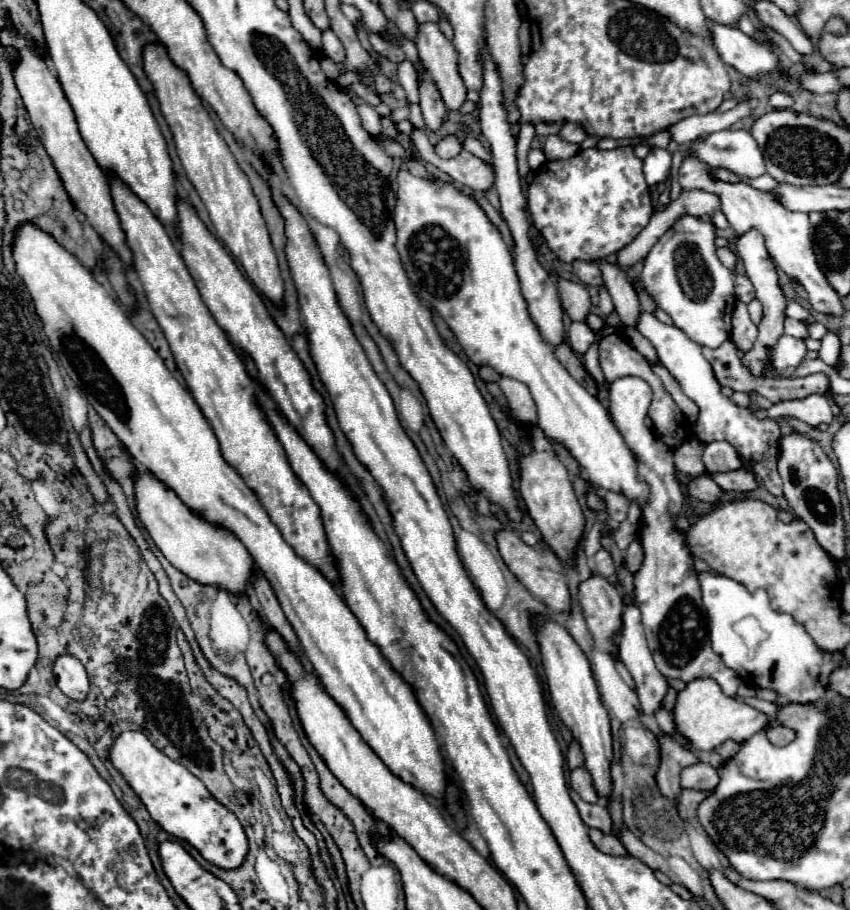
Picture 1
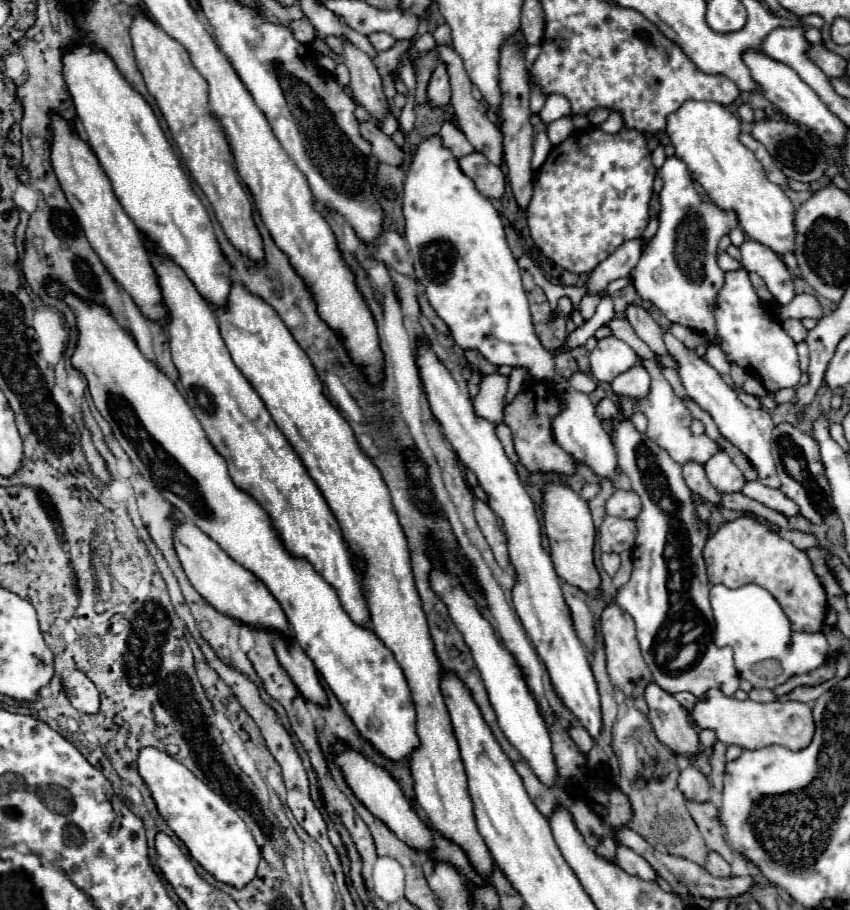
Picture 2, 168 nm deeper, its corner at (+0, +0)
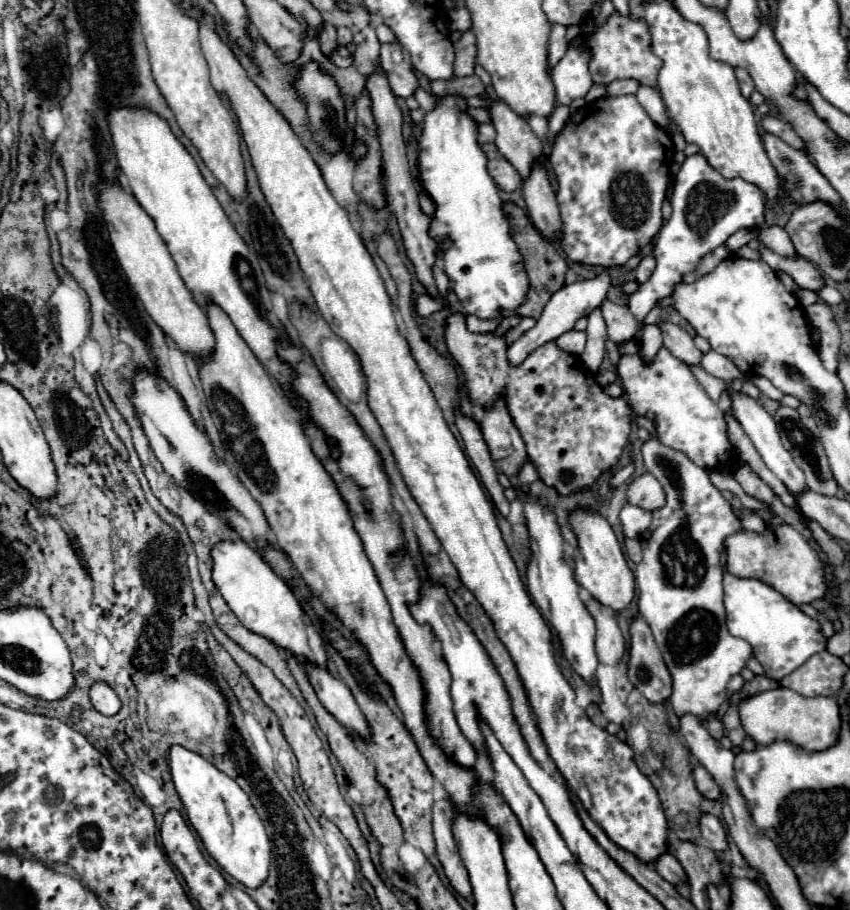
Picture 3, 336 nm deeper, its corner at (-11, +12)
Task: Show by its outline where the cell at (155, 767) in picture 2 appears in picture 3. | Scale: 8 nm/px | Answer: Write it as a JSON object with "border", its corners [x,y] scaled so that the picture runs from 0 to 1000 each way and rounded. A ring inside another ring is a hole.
{"border":[[[212,819],[200,821],[198,841],[209,876],[221,893],[221,902],[235,918],[247,942],[285,973],[294,977],[306,975],[315,964],[318,922],[292,874],[238,830],[221,825]]]}

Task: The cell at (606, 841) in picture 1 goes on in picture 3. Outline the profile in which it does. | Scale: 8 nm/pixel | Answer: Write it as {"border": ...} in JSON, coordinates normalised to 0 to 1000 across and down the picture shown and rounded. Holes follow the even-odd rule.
{"border":[[[779,937],[767,951],[772,953],[772,957],[776,957],[776,962],[779,962],[781,966],[786,966],[786,970],[791,970],[791,973],[795,973],[795,970],[807,970],[805,955],[802,955],[800,948],[795,948],[793,940]]]}

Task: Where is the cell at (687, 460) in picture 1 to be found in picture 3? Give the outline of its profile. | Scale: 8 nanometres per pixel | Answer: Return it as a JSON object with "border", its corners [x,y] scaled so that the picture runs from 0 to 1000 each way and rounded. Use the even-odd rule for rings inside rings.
{"border":[[[873,559],[871,566],[868,566],[868,570],[871,570],[871,575],[873,575],[873,579],[875,579],[878,584],[892,584],[892,586],[894,586],[894,584],[901,579],[901,575],[892,568],[892,564],[880,562],[880,559]]]}

